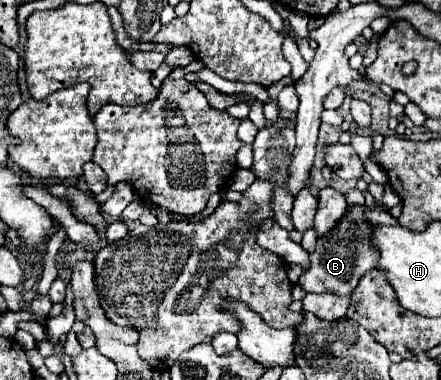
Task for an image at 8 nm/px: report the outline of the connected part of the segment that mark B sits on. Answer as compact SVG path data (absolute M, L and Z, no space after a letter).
M350 206L344 222L340 222L328 236L324 236L324 240L318 240L316 250L310 254L310 268L308 272L304 272L300 276L300 286L306 292L314 292L314 294L338 294L338 296L348 296L358 280L372 268L376 268L376 252L372 252L372 248L368 248L368 220L364 214L362 206Z

